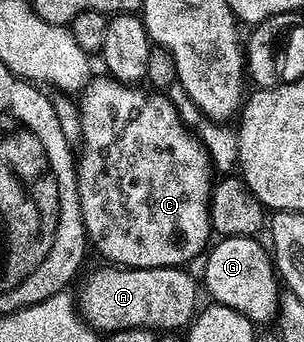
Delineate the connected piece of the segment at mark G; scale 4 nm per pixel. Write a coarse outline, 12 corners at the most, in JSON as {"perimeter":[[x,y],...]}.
{"perimeter":[[250,235],[220,238],[201,283],[262,325],[279,313],[273,255]]}

